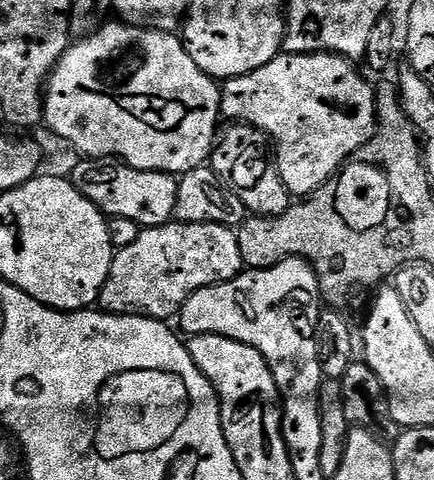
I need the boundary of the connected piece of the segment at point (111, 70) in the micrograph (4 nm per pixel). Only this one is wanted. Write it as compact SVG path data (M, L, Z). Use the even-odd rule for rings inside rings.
M123 20L105 21L95 34L81 37L69 45L68 50L60 58L60 63L52 69L44 87L44 121L43 125L60 137L61 143L73 146L88 160L119 160L136 170L157 170L163 174L179 176L194 168L205 165L212 157L212 151L218 141L218 127L222 122L220 112L221 87L217 79L211 78L194 60L190 60L190 52L186 52L183 41L175 33L166 30L148 30L145 26L132 26Z

